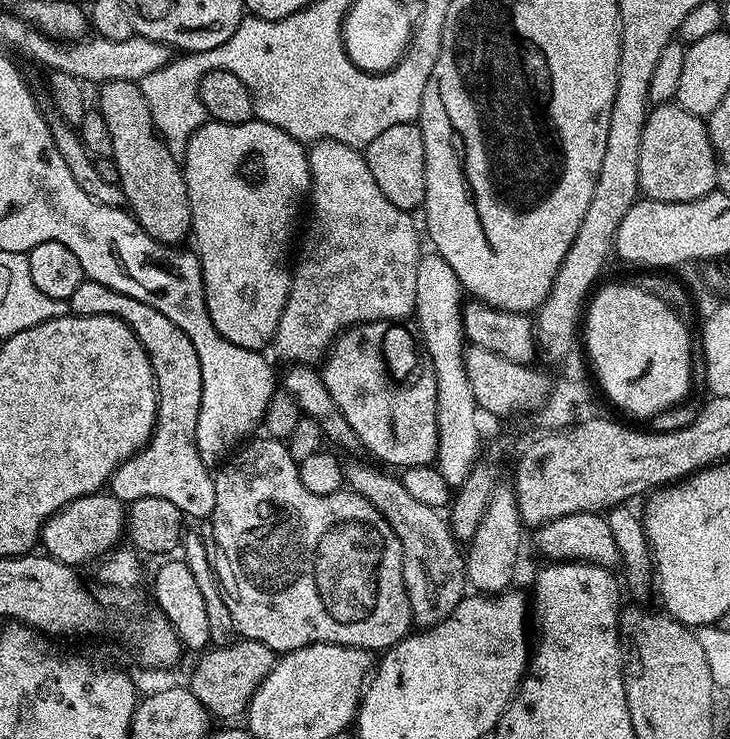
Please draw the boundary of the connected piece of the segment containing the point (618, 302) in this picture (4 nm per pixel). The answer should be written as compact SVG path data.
M635 283L632 284L608 284L600 293L597 291L591 297L590 303L586 308L586 320L588 316L588 325L583 325L582 340L588 343L588 356L592 359L592 368L596 371L596 376L600 379L600 388L621 408L624 412L629 412L632 416L656 416L659 412L664 412L667 408L672 408L675 404L680 404L688 396L688 387L692 384L692 340L688 337L688 328L685 321L666 302L654 298L646 290L642 290Z

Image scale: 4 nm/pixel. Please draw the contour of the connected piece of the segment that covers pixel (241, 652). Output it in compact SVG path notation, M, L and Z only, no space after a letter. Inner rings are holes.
M237 639L231 644L213 647L199 657L200 660L192 668L192 681L190 687L194 698L206 706L206 710L213 717L228 722L231 716L245 711L250 698L262 686L266 674L275 666L278 656L270 650L270 646L262 646L262 642ZM213 651L213 652L212 652ZM201 659L201 660L200 660Z

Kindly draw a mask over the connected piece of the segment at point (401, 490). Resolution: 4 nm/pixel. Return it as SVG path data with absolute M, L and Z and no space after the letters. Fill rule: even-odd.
M360 460L352 465L349 463L344 470L344 479L351 491L369 500L380 511L382 518L390 522L402 546L402 578L412 619L421 629L433 628L435 624L441 624L466 595L465 553L441 509L417 502L410 495L410 490L406 490L403 479L396 477L395 480L383 472L383 467L372 464L363 464Z

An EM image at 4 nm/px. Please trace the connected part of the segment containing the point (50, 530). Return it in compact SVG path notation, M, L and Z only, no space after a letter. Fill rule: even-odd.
M101 490L70 502L52 515L42 529L42 548L44 544L43 551L55 560L60 560L64 564L81 566L80 564L86 563L87 560L99 561L107 557L108 553L121 543L125 532L125 501Z

